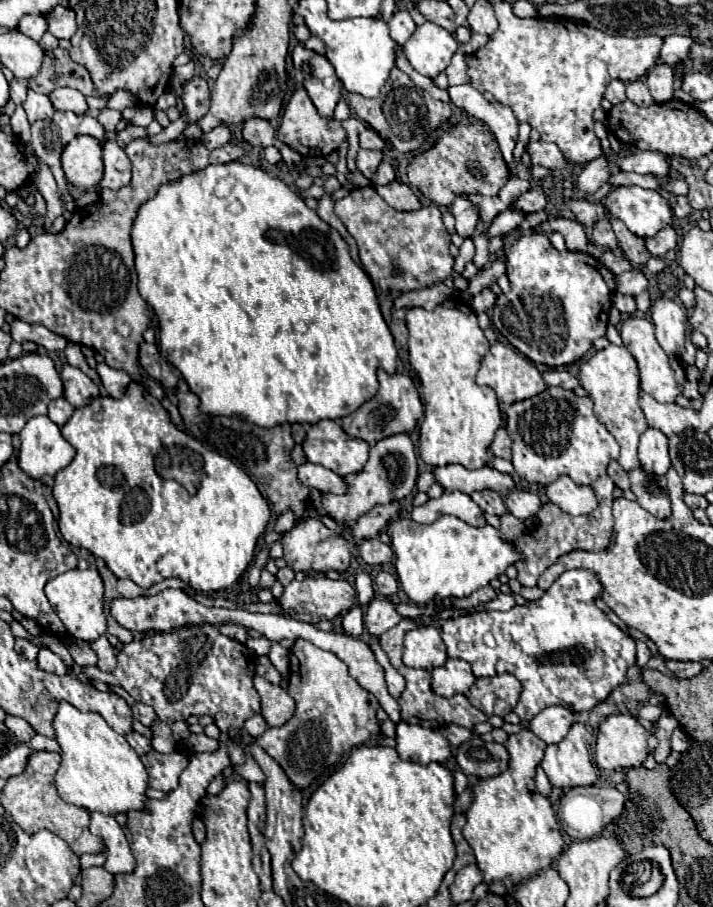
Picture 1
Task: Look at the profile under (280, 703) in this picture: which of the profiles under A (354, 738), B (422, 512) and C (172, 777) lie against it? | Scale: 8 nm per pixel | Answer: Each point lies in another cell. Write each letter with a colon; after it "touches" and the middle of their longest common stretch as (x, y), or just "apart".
A: touches (294, 711)
B: apart
C: apart

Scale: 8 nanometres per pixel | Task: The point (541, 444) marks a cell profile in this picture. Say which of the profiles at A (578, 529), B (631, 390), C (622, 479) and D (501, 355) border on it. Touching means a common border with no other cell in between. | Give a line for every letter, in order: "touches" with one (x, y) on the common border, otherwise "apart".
A: touches (598, 477)
B: touches (605, 426)
C: touches (608, 465)
D: touches (528, 397)

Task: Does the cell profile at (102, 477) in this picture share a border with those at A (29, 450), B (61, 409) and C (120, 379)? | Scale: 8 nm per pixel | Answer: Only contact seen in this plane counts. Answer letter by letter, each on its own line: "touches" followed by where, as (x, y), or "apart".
A: touches (71, 445)
B: touches (68, 419)
C: touches (121, 396)

